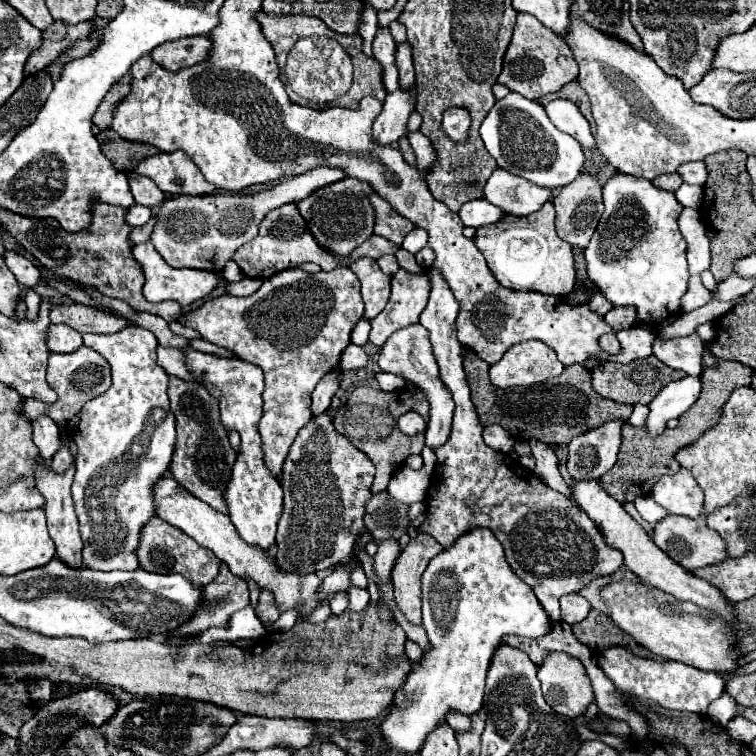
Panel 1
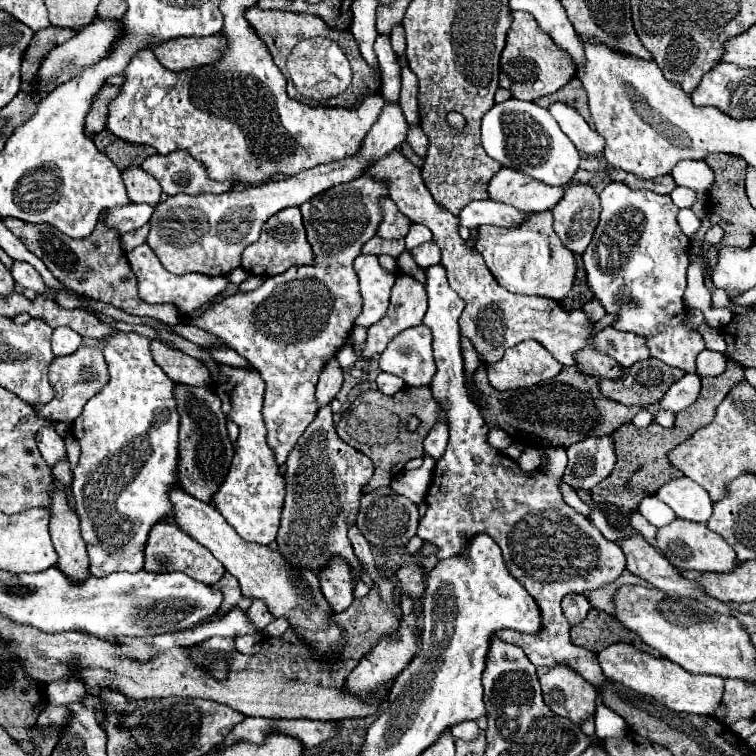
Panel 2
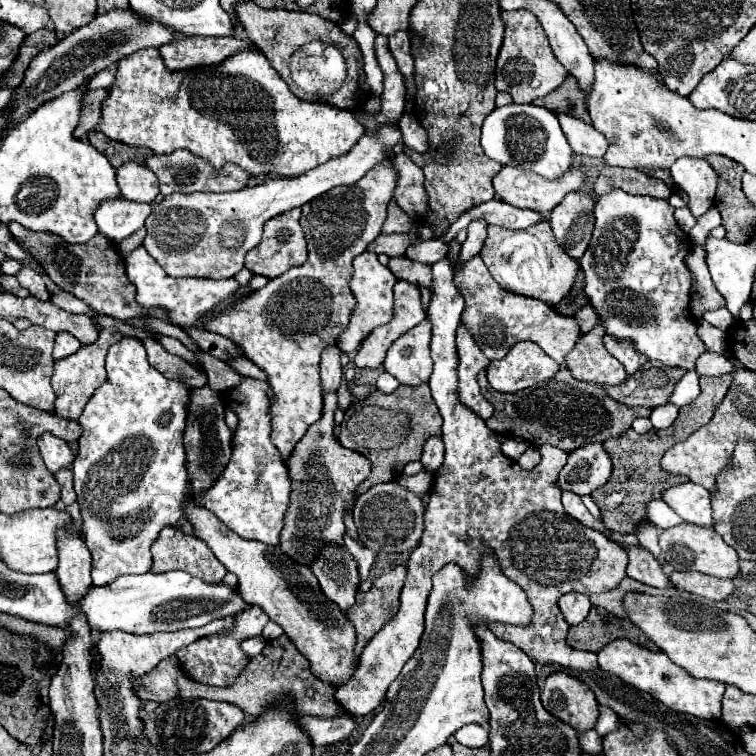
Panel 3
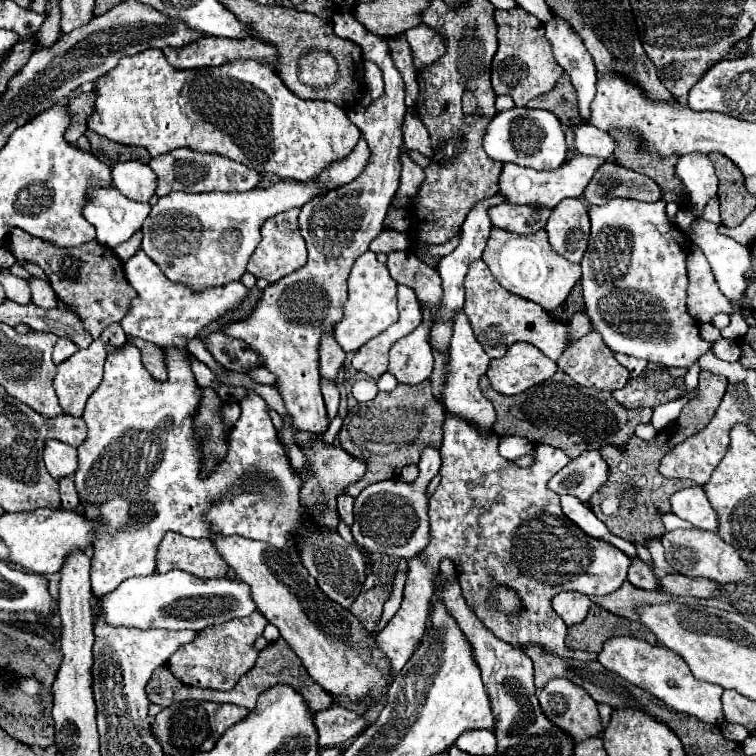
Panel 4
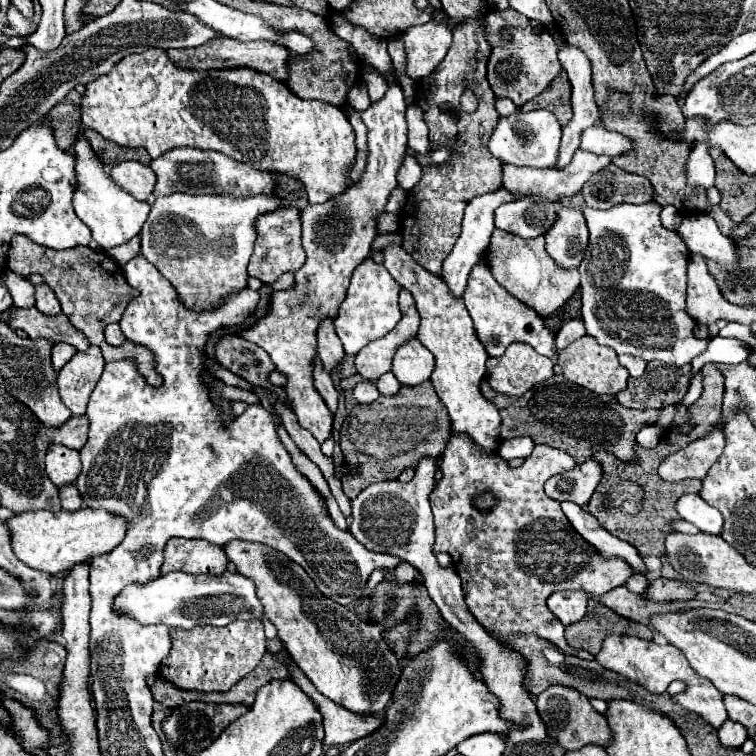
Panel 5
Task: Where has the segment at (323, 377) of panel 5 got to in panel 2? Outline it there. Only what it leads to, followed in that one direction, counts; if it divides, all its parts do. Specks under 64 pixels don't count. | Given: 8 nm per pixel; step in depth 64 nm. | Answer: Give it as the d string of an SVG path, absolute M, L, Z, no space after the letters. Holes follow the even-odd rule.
M326 404L322 410L318 410L316 420L298 438L286 460L286 502L276 542L278 550L284 554L284 558L288 558L288 562L292 562L292 566L316 572L328 562L328 558L342 556L350 562L354 580L360 580L360 564L346 532L348 526L356 522L362 488L368 484L372 474L372 460L342 442L336 434L332 408Z

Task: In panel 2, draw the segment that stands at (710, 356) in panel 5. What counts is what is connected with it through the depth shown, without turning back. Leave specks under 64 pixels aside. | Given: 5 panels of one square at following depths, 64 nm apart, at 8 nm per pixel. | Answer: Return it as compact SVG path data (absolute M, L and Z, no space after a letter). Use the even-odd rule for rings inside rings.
M684 374L678 382L674 382L668 390L668 394L660 400L662 410L680 412L688 408L700 394L700 378L698 374Z

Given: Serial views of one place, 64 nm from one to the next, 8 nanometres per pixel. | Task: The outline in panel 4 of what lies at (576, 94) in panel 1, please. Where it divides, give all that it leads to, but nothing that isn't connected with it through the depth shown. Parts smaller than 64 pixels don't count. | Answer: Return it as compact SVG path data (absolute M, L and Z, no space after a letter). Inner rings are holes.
M562 74L560 80L556 82L556 86L548 94L530 100L526 106L550 110L558 116L558 120L562 124L574 124L580 120L580 116L576 114L576 92L572 90L568 74Z

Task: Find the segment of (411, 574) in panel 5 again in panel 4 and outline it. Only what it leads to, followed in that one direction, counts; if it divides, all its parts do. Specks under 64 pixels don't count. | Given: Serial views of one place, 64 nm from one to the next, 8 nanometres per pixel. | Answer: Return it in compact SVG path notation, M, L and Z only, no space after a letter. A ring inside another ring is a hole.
M240 536L214 538L212 542L228 566L234 568L236 576L252 586L252 598L260 614L280 630L280 636L302 660L308 676L320 684L324 692L340 698L344 690L350 702L364 702L366 698L380 702L386 696L388 686L392 684L392 666L386 654L376 646L376 634L384 630L400 608L407 580L407 560L400 559L394 575L393 591L384 604L380 622L374 632L368 632L350 610L324 596L308 570L288 552Z

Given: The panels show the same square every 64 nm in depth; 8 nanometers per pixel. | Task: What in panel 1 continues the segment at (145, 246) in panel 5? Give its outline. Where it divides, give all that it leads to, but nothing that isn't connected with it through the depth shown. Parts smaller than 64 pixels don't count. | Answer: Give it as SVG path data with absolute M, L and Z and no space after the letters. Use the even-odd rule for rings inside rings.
M416 88L410 92L396 90L386 96L382 114L372 126L372 140L380 146L390 146L408 134L406 122L416 106ZM318 166L300 176L288 176L278 184L268 186L260 192L250 192L250 194L216 192L206 196L174 196L160 206L150 242L154 244L156 252L166 260L166 264L172 268L222 272L226 262L232 260L234 252L252 238L256 238L260 222L270 210L282 204L296 204L308 198L312 192L328 184L340 182L344 178L346 172L342 168Z

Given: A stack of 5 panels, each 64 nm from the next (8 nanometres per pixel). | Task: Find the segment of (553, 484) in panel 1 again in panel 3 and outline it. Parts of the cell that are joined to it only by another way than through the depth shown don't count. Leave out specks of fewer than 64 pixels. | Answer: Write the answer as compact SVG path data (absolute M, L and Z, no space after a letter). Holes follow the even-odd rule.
M562 492L562 506L564 506L564 510L566 510L574 520L578 520L580 524L584 524L584 526L588 526L588 528L592 528L592 530L598 530L598 532L602 532L602 534L608 536L606 526L588 512L588 508L582 504L582 500L580 500L578 494Z

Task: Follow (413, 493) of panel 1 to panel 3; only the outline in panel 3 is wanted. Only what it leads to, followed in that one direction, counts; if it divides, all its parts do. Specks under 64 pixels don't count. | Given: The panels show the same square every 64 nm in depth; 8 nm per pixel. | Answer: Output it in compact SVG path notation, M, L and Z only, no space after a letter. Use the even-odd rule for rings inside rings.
M424 470L416 476L400 476L398 482L402 486L408 486L408 490L416 490L416 494L424 496L432 484L432 474L424 474Z

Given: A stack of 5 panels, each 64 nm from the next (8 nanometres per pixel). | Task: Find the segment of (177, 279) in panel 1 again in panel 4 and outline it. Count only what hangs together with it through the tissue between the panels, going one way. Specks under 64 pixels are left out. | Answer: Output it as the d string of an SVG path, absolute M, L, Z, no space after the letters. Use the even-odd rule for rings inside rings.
M138 250L130 260L124 262L124 274L130 286L138 292L138 296L130 302L130 310L120 324L128 336L148 340L164 352L164 362L168 370L166 382L172 382L174 388L164 388L164 382L156 382L148 372L144 372L140 350L136 350L136 346L124 346L116 354L108 356L104 366L104 378L94 394L88 398L88 406L82 416L88 424L88 438L82 446L78 446L78 470L74 474L74 482L80 494L84 514L88 514L88 518L102 516L106 526L106 530L100 530L100 534L96 534L98 540L92 554L90 580L94 598L100 602L106 594L114 592L126 578L154 574L158 544L162 542L166 532L178 532L188 538L238 534L242 538L268 542L278 550L286 548L288 540L296 540L300 562L310 572L310 576L316 578L320 590L342 608L350 608L362 592L366 572L374 566L374 560L360 546L346 544L336 530L308 526L310 520L304 522L306 510L300 506L302 480L298 472L290 466L284 446L278 442L276 428L270 420L269 406L258 394L250 392L248 398L240 400L241 416L228 434L228 452L224 460L208 476L200 474L204 454L200 454L202 440L196 436L194 416L200 406L202 388L196 384L194 372L190 368L186 344L188 340L198 338L210 322L216 322L226 312L236 310L246 300L248 288L240 282L230 282L228 286L220 286L220 290L204 290L204 294L192 294L188 288L170 282L142 250Z

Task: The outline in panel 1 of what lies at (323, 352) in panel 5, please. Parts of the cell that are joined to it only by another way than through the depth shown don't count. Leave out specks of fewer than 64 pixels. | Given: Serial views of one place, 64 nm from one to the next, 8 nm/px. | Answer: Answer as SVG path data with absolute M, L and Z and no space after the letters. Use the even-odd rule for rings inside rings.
M334 368L332 372L324 374L324 378L318 382L316 390L312 392L312 412L314 412L314 416L322 414L324 410L330 408L330 400L340 388L338 374L340 374L340 368Z

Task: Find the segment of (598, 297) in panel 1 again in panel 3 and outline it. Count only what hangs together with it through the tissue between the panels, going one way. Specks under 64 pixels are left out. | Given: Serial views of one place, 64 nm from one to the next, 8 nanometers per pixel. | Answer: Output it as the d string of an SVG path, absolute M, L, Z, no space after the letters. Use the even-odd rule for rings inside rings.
M584 306L578 310L578 314L574 314L576 320L578 320L578 326L580 326L580 334L588 334L596 324L598 324L598 318L596 318L596 310L592 310L592 306Z

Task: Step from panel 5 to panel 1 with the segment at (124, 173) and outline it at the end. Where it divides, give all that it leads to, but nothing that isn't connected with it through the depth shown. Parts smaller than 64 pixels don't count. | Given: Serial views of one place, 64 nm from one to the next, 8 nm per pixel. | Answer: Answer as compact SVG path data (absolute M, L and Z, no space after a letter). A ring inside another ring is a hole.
M130 172L128 184L130 184L130 192L132 192L136 204L152 208L152 206L160 206L164 202L164 192L148 176Z

